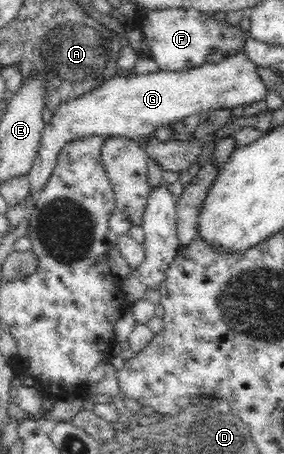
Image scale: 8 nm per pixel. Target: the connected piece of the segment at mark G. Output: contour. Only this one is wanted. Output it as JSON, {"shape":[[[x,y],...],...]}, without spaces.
{"shape":[[[244,47],[217,64],[205,63],[177,72],[159,70],[146,75],[131,73],[127,77],[113,76],[91,92],[61,103],[55,109],[51,123],[43,128],[34,165],[28,175],[30,195],[34,199],[39,197],[39,191],[47,183],[56,164],[59,150],[70,141],[92,135],[135,140],[136,137],[154,135],[157,128],[194,114],[251,105],[265,98],[267,90],[257,74],[257,66],[245,54]]]}

